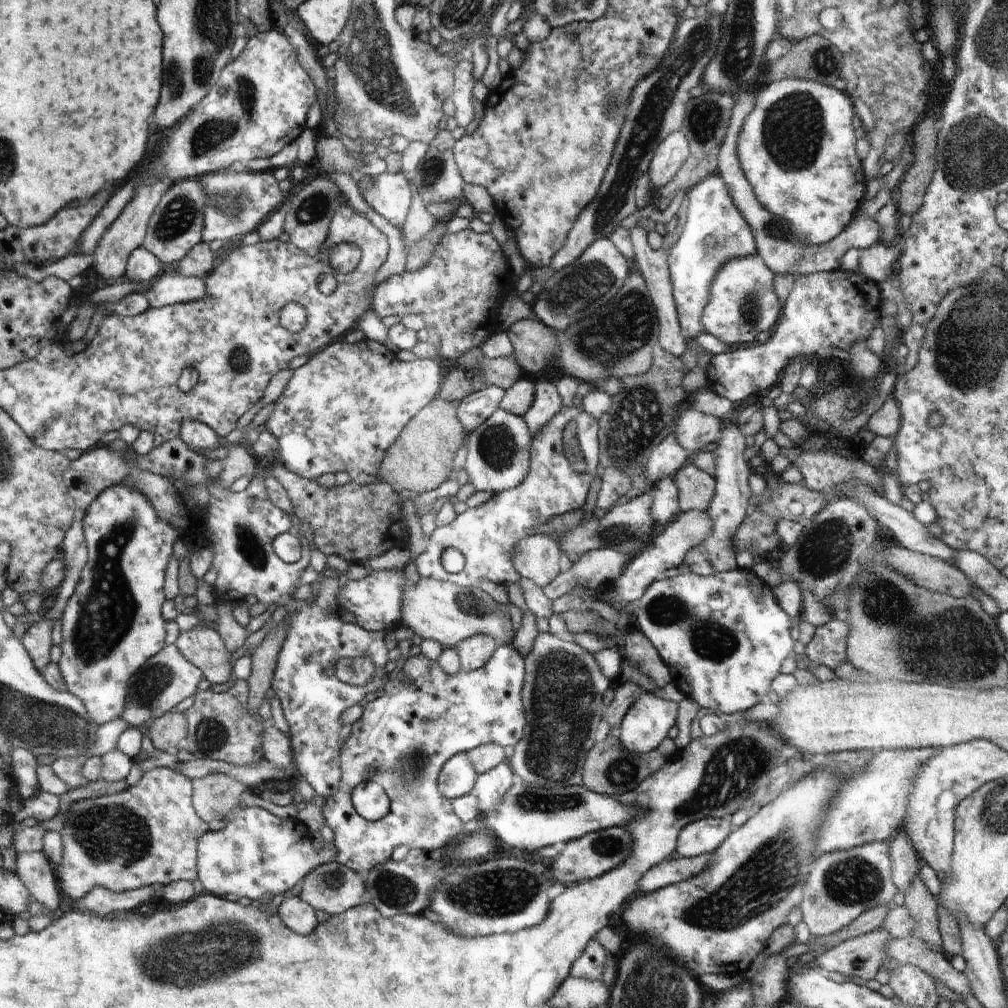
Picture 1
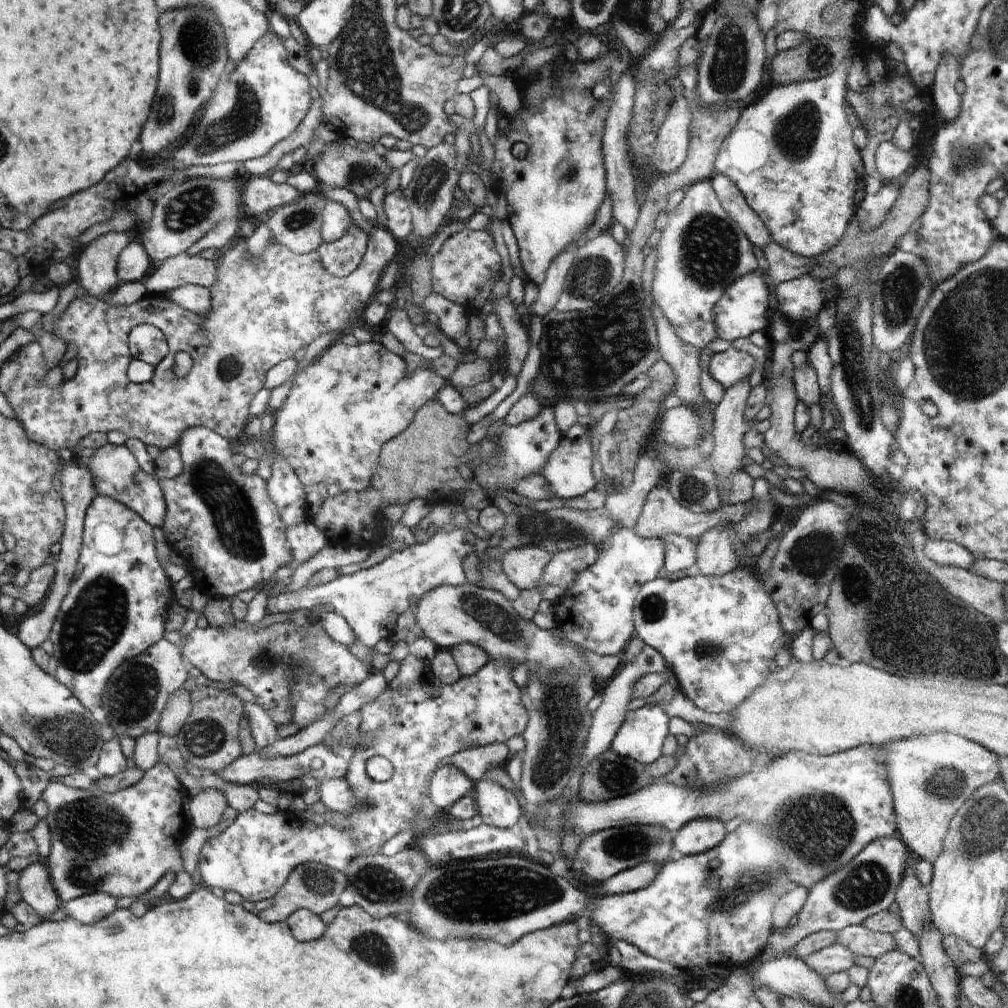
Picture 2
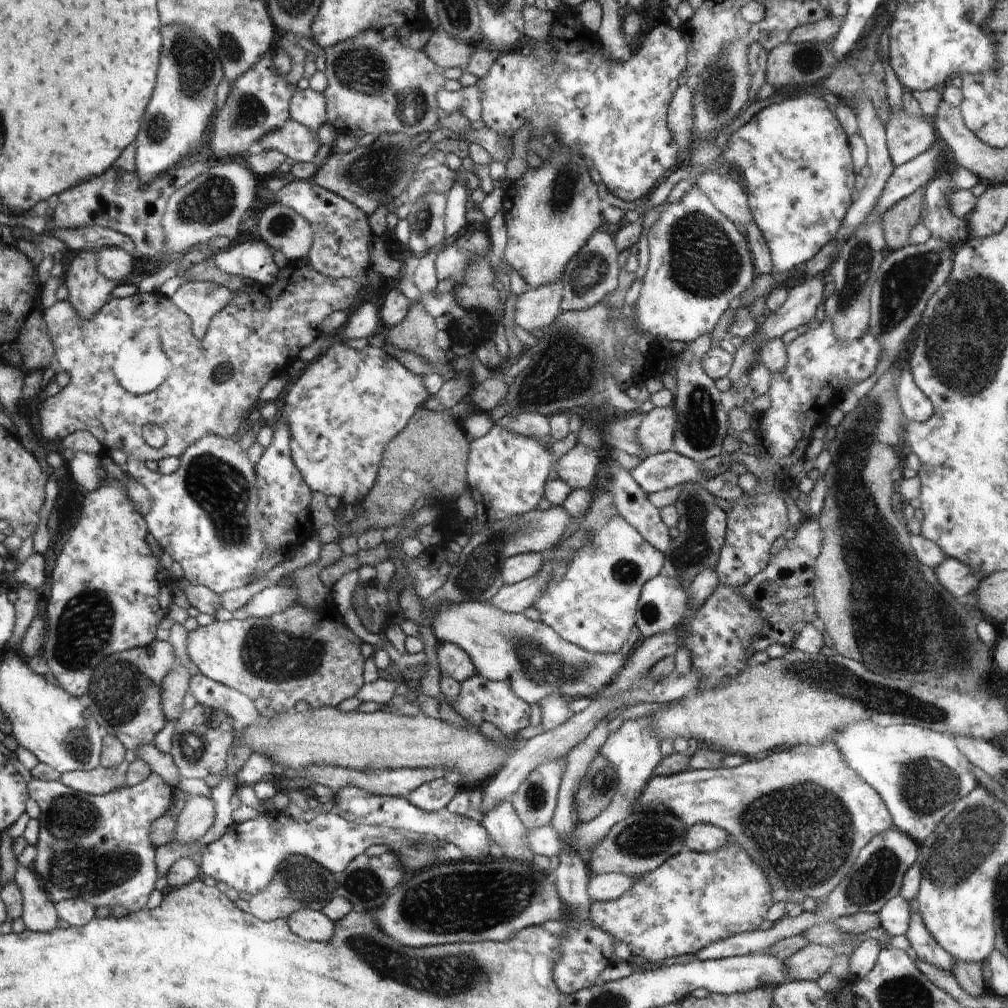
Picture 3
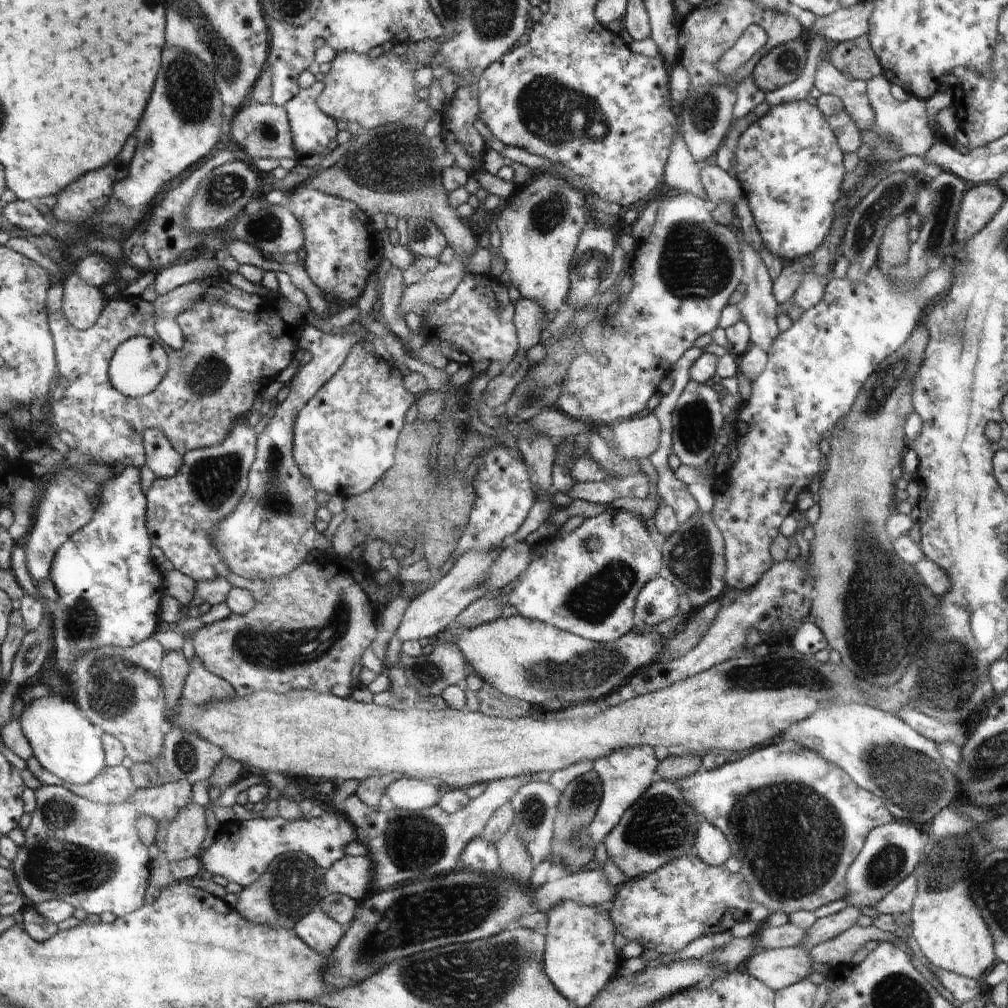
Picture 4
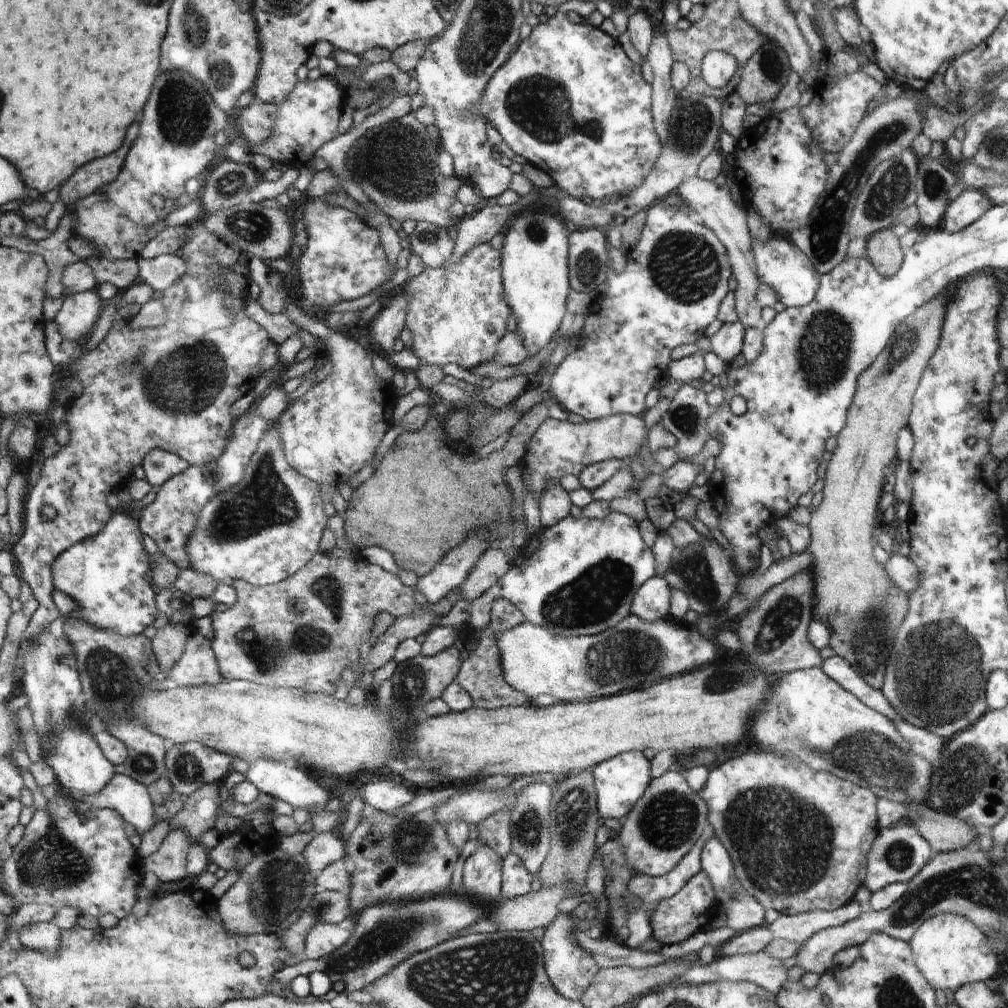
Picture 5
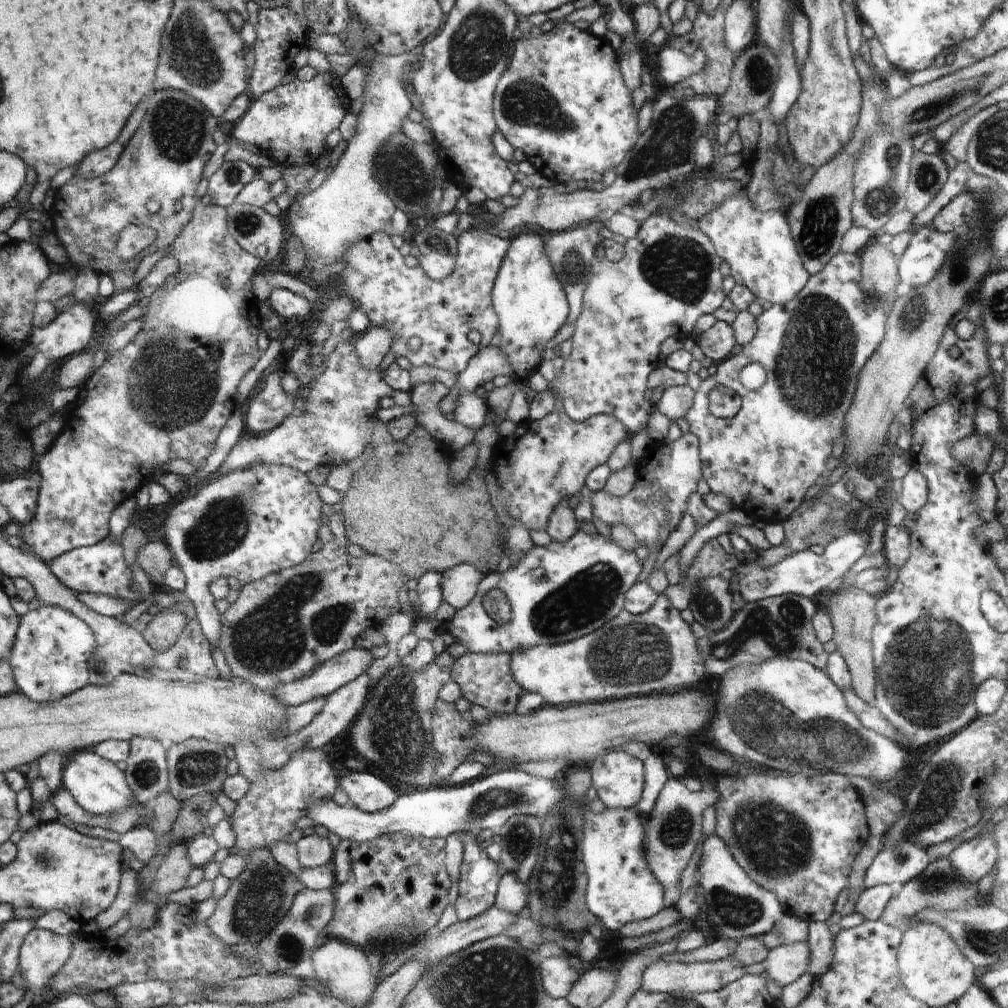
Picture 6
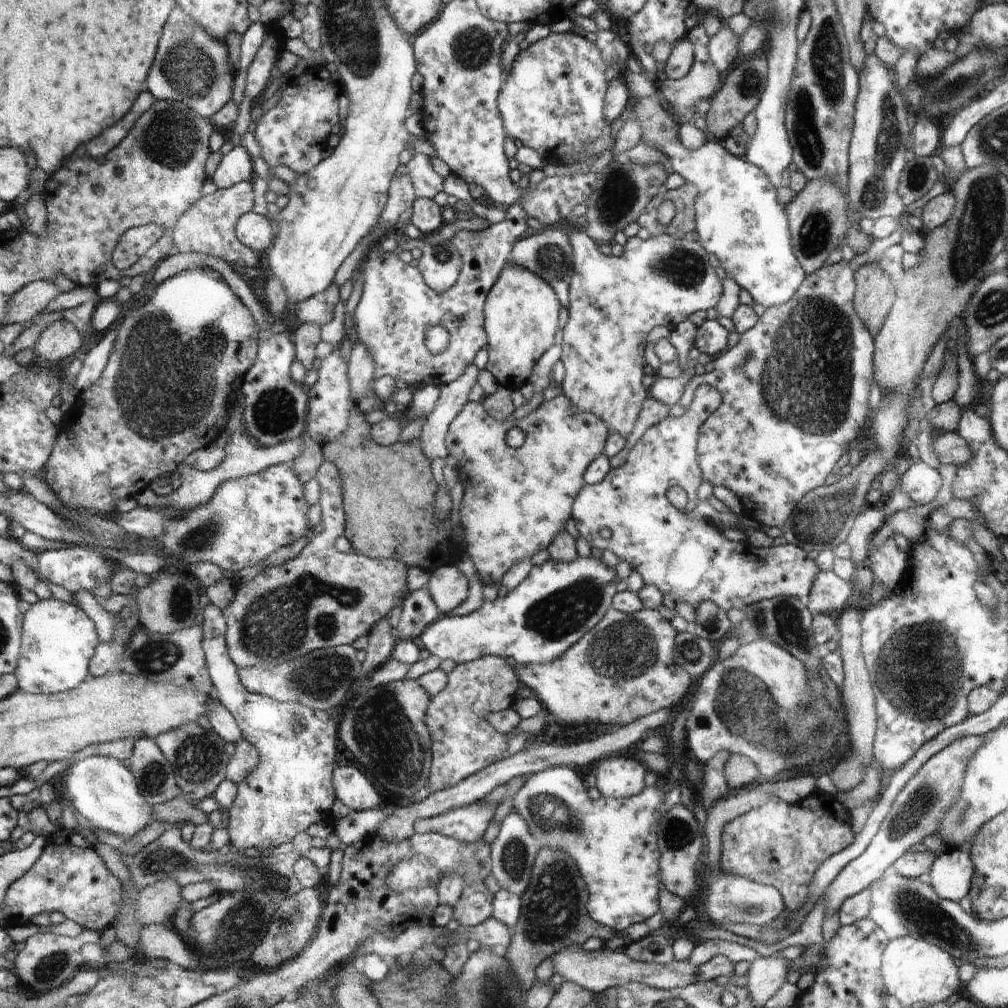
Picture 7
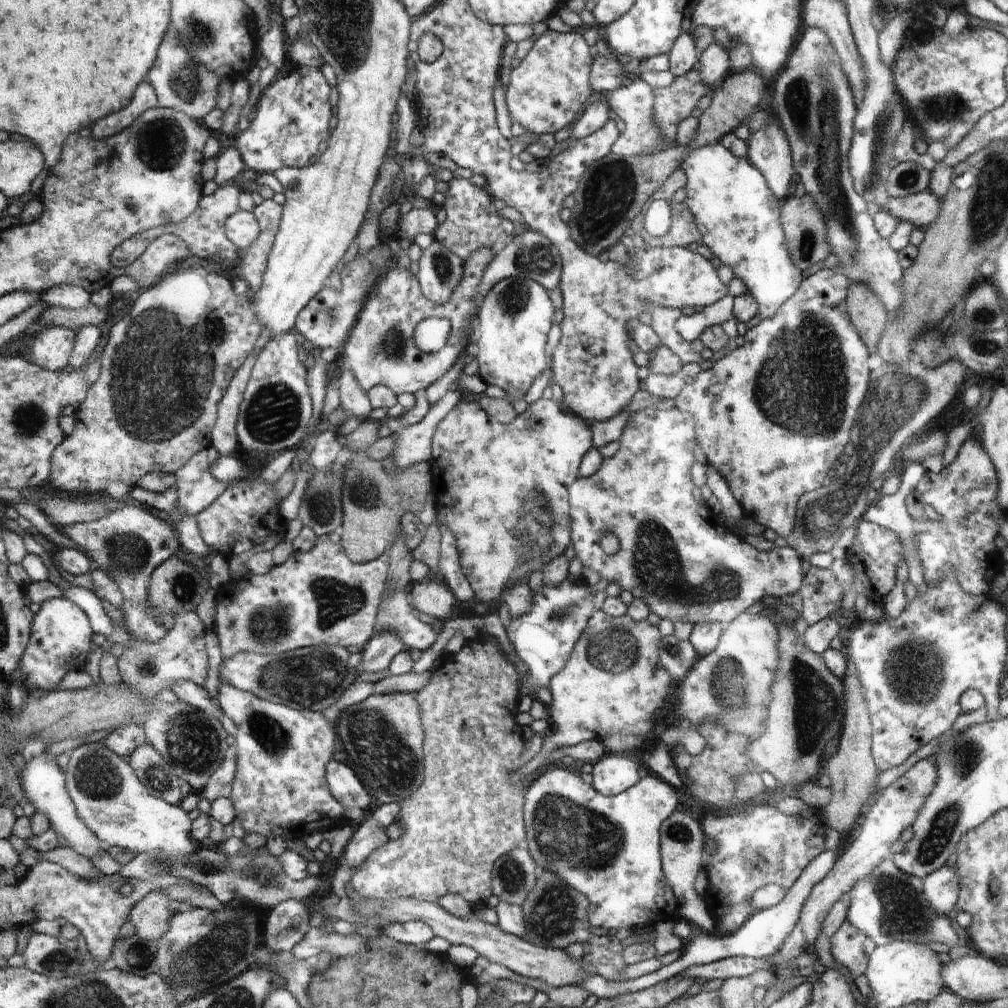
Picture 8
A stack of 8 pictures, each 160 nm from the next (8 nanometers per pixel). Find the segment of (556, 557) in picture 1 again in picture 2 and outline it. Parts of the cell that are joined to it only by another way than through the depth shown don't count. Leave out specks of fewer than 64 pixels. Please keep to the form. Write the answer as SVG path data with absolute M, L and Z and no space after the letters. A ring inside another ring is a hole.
M522 545L505 552L501 569L521 591L534 589L541 581L544 569L552 557L542 547Z

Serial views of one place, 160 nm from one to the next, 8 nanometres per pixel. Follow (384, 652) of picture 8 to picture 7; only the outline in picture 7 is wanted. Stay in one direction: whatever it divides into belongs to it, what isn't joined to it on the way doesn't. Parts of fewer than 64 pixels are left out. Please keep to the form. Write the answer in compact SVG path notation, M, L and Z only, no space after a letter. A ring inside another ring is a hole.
M426 586L410 592L400 605L402 615L397 627L399 632L397 642L404 639L417 641L422 631L442 615Z

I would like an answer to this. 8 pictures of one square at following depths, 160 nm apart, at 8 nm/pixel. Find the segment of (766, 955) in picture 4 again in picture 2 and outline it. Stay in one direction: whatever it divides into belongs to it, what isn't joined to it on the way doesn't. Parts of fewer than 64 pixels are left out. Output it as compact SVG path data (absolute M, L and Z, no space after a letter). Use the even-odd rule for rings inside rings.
M832 943L830 946L811 954L804 961L825 979L832 973L842 973L854 966L856 955L843 944Z

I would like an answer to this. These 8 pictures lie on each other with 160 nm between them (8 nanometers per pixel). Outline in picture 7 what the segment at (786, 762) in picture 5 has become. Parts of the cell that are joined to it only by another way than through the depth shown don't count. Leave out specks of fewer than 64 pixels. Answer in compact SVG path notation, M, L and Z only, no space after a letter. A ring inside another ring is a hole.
M820 792L810 794L804 804L792 804L768 795L762 806L726 824L721 834L719 864L723 869L731 875L742 874L777 888L784 897L785 908L791 913L798 913L805 906L809 884L818 867L833 854L850 846L855 836L850 828L848 810L836 796ZM740 850L744 854L740 854Z

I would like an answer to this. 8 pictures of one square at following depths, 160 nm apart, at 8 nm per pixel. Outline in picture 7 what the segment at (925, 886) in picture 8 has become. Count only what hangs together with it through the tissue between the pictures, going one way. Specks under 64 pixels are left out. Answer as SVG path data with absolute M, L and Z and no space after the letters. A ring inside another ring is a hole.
M958 848L936 855L931 866L931 887L946 900L960 902L970 892L975 862L968 849Z

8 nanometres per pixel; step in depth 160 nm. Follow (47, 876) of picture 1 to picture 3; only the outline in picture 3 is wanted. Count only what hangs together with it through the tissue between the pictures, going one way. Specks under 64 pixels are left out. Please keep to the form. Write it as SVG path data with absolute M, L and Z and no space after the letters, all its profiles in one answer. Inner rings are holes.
M18 864L15 881L23 896L21 918L28 930L47 933L58 926L58 913L49 894L39 884L31 868Z

